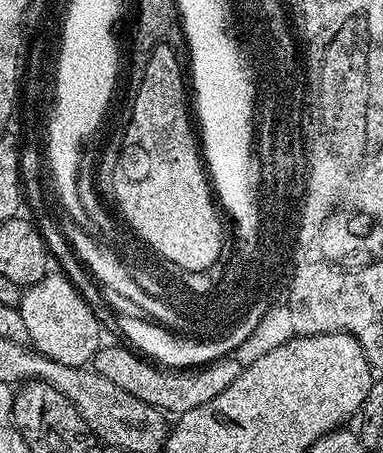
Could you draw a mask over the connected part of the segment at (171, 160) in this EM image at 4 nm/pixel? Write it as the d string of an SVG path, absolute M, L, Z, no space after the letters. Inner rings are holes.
M158 45L150 53L150 61L146 61L146 65L139 72L140 84L137 85L136 96L132 99L132 116L128 119L128 125L126 124L123 128L124 140L121 145L121 153L117 165L114 167L114 203L116 207L120 206L125 221L153 247L154 250L152 251L156 255L174 261L174 265L178 265L182 269L206 271L208 267L213 266L221 258L222 253L220 253L220 250L224 251L226 247L226 231L222 223L220 227L220 219L216 216L218 207L214 202L214 191L210 186L209 176L206 174L206 164L202 158L202 147L198 142L198 131L194 126L193 116L190 114L190 95L186 90L186 71L185 68L184 71L180 68L180 62L182 62L181 56L176 55L174 49L170 49L170 45Z

